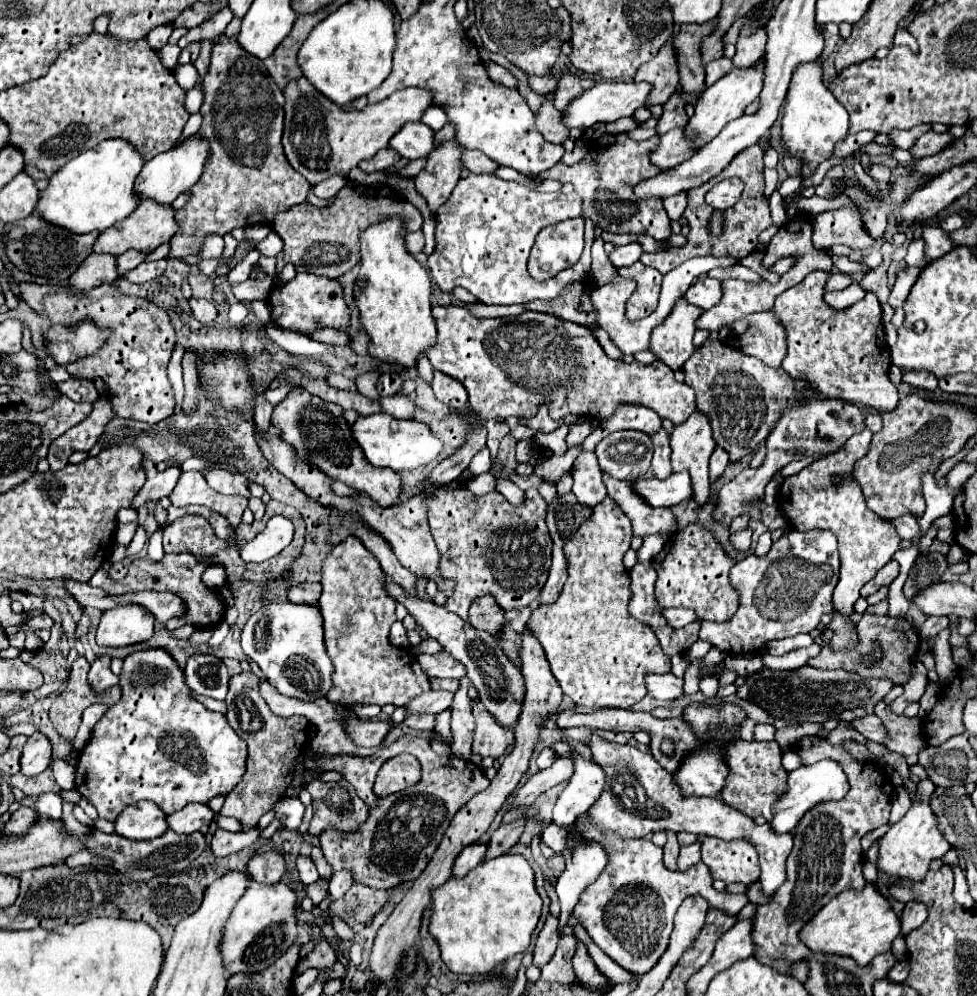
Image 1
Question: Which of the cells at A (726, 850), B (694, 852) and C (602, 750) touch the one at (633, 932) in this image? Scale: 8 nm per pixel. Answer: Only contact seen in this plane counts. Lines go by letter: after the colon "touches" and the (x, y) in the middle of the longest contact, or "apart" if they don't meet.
A: touches (708, 869)
B: touches (689, 866)
C: touches (619, 835)

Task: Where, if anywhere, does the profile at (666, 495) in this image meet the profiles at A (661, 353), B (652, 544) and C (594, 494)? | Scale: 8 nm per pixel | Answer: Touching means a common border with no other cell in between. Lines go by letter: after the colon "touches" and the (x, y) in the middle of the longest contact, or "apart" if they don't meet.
A: apart
B: apart
C: apart

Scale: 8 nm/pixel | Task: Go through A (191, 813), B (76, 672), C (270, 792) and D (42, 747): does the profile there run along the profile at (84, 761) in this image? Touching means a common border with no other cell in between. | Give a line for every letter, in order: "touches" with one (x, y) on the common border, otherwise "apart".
A: touches (185, 806)
B: touches (120, 696)
C: touches (247, 749)
D: apart

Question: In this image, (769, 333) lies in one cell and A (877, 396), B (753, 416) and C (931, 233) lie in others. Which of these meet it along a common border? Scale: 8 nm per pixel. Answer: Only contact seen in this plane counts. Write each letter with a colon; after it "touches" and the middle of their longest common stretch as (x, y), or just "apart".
A: touches (786, 334)
B: touches (759, 359)
C: apart

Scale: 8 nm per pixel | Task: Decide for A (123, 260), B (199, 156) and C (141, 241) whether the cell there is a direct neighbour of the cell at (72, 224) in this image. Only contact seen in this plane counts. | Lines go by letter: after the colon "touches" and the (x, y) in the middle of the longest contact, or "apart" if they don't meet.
A: apart
B: touches (134, 183)
C: touches (121, 220)

